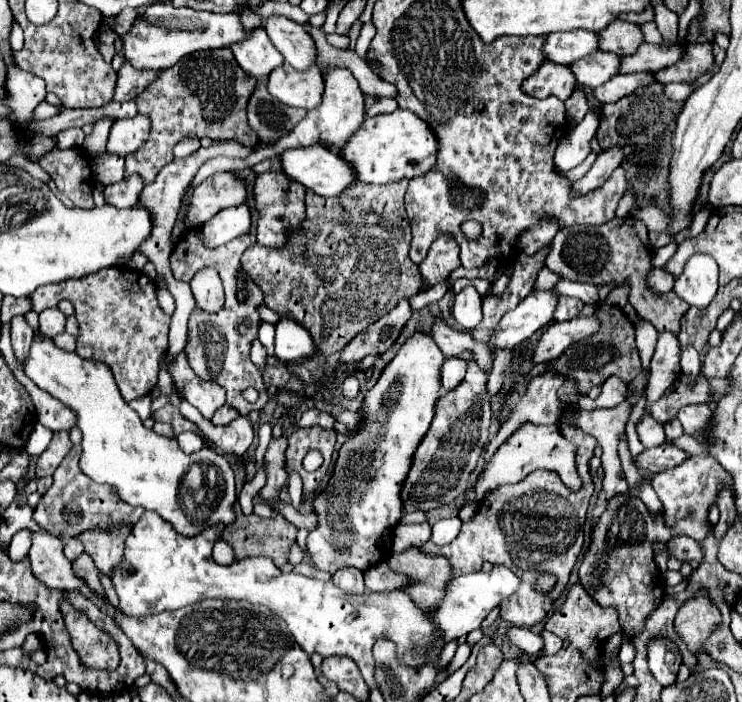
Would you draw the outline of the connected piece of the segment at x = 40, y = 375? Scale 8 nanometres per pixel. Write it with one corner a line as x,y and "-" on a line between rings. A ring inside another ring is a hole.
35,333
29,349
29,359
25,359
23,369
25,375
39,389
47,391
51,397
59,399
63,405
77,413
77,427
83,431
81,471
95,483
111,485
113,493
133,507
143,507
147,511
159,513
167,523
175,527
177,533
183,535
197,535
199,531
205,531
215,523
223,523
227,527
235,521
237,493
229,461
207,447
197,453
185,455
179,449
175,437
163,437
157,435
153,429
147,429
141,423
139,415
119,395
113,375
105,363
81,359
77,353
61,351
55,347
53,339
-
193,463
199,463
209,475
211,471
217,471
219,479
213,477
211,481
209,477
209,483
205,481
209,489
207,495
211,495
209,499
201,499
201,503
197,505
199,511
193,511
189,519
181,505
181,483
-
215,485
219,485
219,491

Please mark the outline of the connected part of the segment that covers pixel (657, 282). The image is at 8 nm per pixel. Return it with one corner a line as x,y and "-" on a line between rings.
653,269
645,277
647,287
651,287
651,291
655,291
655,293
667,293
667,291
671,291
673,289
673,281
675,281
675,277
667,275
663,269

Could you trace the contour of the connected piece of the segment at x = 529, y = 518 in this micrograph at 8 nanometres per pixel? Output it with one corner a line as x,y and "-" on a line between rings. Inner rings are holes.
561,423
561,433
577,445
577,471
583,479
581,491
571,493
555,471
533,471
523,481
503,485
485,495
479,503
477,515
469,523
463,523
459,535
449,545
435,547
431,541
427,541
421,549
427,555
443,555
451,563
453,575
481,571
485,561
491,565
505,565
515,571
515,575
521,579
519,591
499,605
499,617
515,627
533,627
545,619
561,591
567,587
569,575
583,549
583,525
589,499
593,495
593,479
587,461
593,457
597,441
579,429
567,427
567,423
-
545,571
557,575
557,585
551,593
541,595
533,589
533,585
535,579

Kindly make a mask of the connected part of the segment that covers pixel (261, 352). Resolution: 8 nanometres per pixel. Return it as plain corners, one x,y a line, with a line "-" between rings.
253,341
253,347
251,347
251,361
255,363
255,367
263,373
265,371
265,365
267,365
267,353
265,353
265,347
257,341

